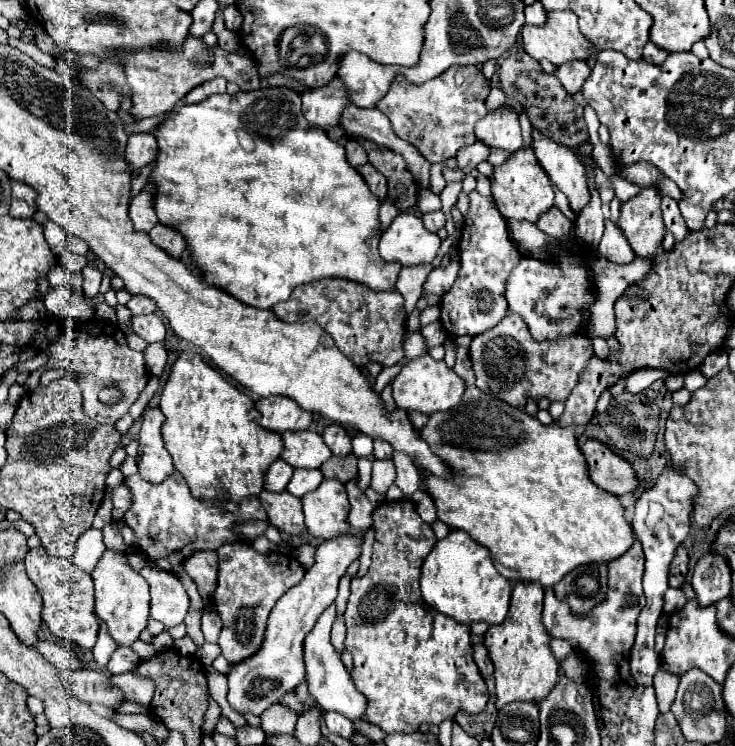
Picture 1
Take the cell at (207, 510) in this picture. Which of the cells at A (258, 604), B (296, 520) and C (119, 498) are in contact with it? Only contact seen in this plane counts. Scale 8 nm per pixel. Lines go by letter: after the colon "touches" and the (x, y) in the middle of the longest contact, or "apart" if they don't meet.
A: touches (230, 543)
B: touches (263, 507)
C: touches (130, 499)

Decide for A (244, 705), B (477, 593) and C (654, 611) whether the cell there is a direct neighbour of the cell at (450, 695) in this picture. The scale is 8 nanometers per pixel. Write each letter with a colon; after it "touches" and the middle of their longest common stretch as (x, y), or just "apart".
A: touches (371, 517)
B: touches (423, 599)
C: apart

